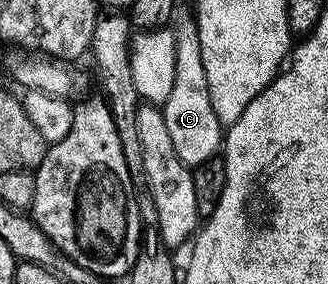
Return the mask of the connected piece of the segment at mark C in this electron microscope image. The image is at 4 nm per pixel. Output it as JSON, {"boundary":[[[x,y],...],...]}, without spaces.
{"boundary":[[[187,17],[176,22],[174,49],[173,89],[162,104],[165,125],[173,142],[173,149],[184,164],[196,167],[212,158],[222,146],[223,124],[217,121],[209,98],[209,83],[206,80],[205,65],[201,58],[200,33],[194,18]]]}

